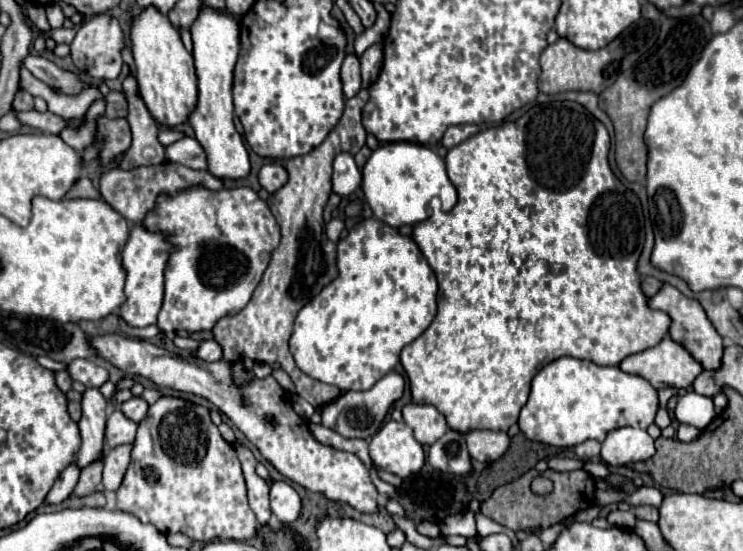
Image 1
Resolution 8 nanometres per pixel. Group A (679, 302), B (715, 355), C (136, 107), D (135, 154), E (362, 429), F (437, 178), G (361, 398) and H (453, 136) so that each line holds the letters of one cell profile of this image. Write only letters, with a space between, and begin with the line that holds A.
A B
C D
E G
F
H

